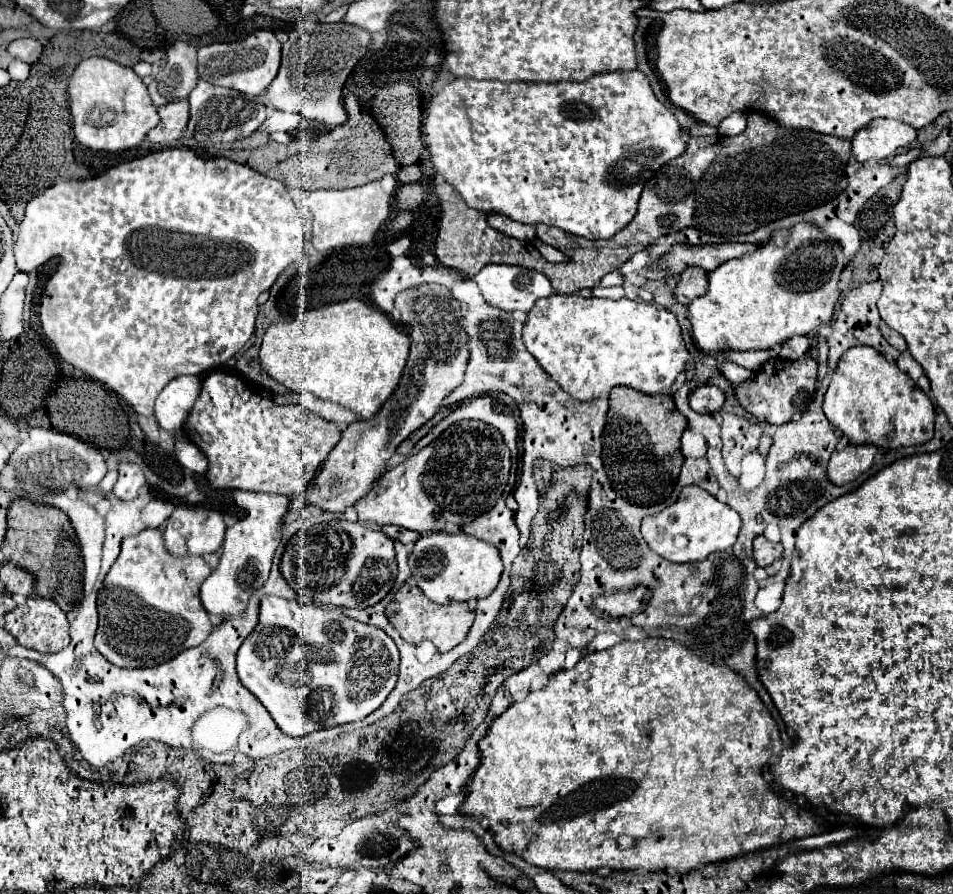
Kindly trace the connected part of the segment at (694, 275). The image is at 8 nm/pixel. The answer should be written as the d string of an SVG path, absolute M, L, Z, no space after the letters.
M687 267L677 277L673 295L681 305L687 305L691 299L705 295L705 291L707 291L707 273L701 267Z

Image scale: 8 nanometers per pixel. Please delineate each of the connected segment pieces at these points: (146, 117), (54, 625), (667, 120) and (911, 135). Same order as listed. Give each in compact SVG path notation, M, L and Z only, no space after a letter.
M89 57L77 65L69 79L69 109L73 115L75 139L93 151L125 151L137 147L159 123L141 77L131 69L103 57Z
M29 597L25 605L15 607L5 615L5 631L9 631L19 645L39 653L57 653L69 645L69 621L57 603L43 597Z
M619 71L619 73L601 73L591 77L583 83L573 81L561 81L561 83L501 83L501 81L475 81L475 79L455 79L447 87L441 89L439 95L431 97L431 101L425 107L425 117L421 125L423 141L429 147L431 163L435 167L435 173L441 175L449 185L455 187L455 191L461 195L461 199L473 207L481 209L485 213L503 213L513 221L519 223L545 223L559 227L571 235L585 237L585 239L611 239L617 231L621 231L637 211L639 195L645 187L645 183L653 177L653 173L663 167L667 161L679 157L685 153L685 139L681 137L683 127L675 119L673 111L667 109L653 93L653 87L645 73L641 71Z
M873 119L867 127L857 131L851 139L851 151L859 163L863 161L883 161L891 157L897 149L909 147L917 137L917 131L901 121L893 119Z

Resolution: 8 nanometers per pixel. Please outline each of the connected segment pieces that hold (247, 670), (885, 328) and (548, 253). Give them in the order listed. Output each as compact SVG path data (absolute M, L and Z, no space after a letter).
M263 597L259 623L243 641L237 653L237 675L247 691L251 691L273 717L275 725L291 737L305 737L313 731L361 721L383 705L397 683L399 651L393 639L373 627L353 621L337 609L303 605L279 597Z
M881 321L881 333L883 333L883 337L887 339L887 343L889 345L893 345L895 349L899 349L899 351L905 351L907 349L907 343L905 343L905 339L897 333L897 331L893 331L885 321Z
M537 243L537 249L539 249L539 253L541 253L547 261L551 261L551 263L567 263L567 261L569 261L569 257L565 257L559 249L555 249L555 247L551 247L551 245Z

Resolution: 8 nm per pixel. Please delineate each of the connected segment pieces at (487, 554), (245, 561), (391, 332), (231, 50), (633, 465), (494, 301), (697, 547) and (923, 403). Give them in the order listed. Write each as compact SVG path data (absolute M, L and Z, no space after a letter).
M445 531L423 535L415 543L413 553L409 555L409 567L411 575L417 581L417 587L427 595L427 599L437 605L447 605L453 601L471 601L491 595L503 571L499 551L493 545L475 539L467 533L451 535Z
M241 490L232 493L235 503L247 511L247 517L227 529L219 565L203 581L199 591L199 599L205 611L209 615L219 615L221 619L241 617L253 591L261 589L263 583L267 581L273 553L281 543L281 533L283 533L281 517L287 513L287 505L289 505L289 497L285 495L267 495L267 493Z
M349 299L301 313L291 323L271 325L263 337L261 367L291 391L311 391L365 419L373 417L397 387L407 355L409 337L399 333L385 313Z
M259 29L251 33L245 41L239 43L211 43L199 49L199 79L205 79L213 85L229 87L247 95L261 95L267 91L271 81L279 71L281 61L281 43L273 31Z
M613 387L603 433L603 463L615 493L627 503L641 507L665 501L685 461L679 443L681 435L683 431L677 431L677 407L671 395L647 395L629 387Z
M487 265L473 277L473 281L479 285L487 303L503 311L515 311L515 309L529 311L537 299L549 297L553 293L553 287L543 273L525 267L515 267L515 265Z
M687 485L681 489L679 499L657 515L645 517L641 533L647 545L661 557L675 563L697 563L713 551L727 549L735 543L741 529L741 517L729 505L717 501L699 485Z
M873 347L847 349L835 369L823 401L823 413L851 445L901 449L933 439L935 409L917 383Z

